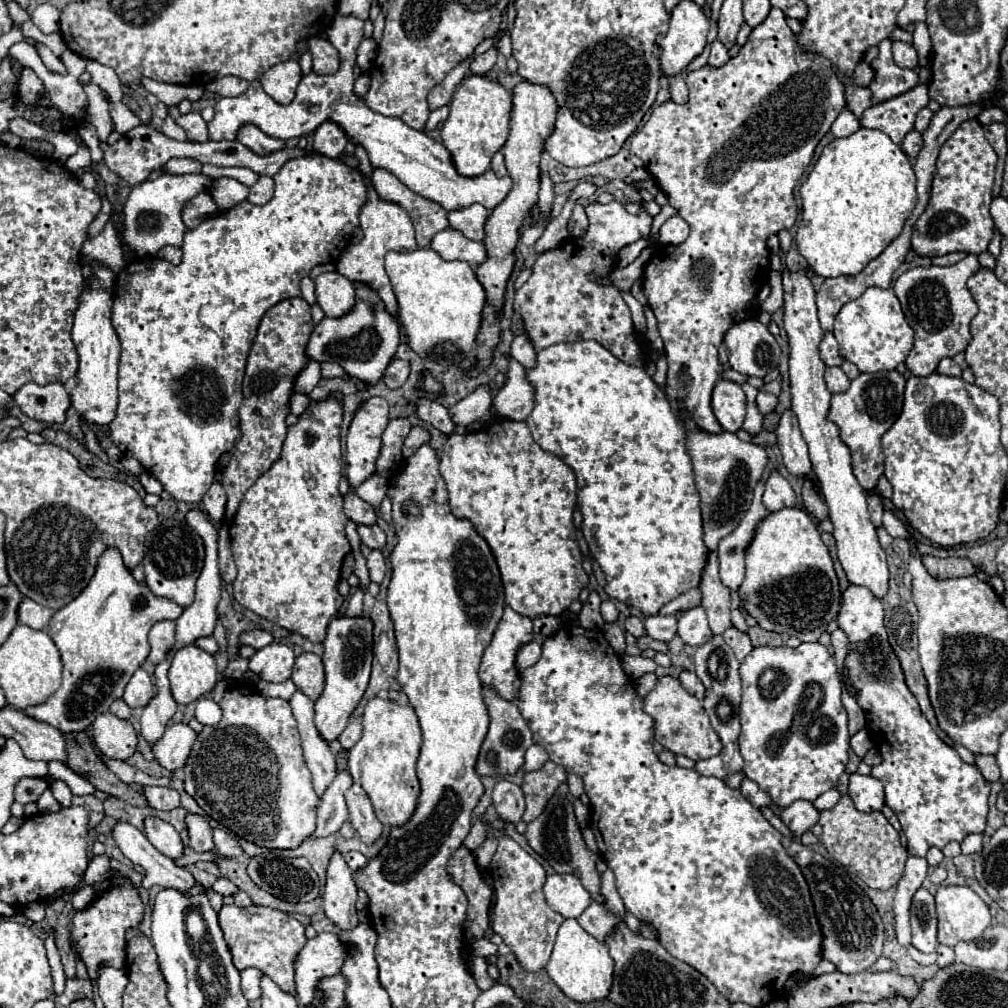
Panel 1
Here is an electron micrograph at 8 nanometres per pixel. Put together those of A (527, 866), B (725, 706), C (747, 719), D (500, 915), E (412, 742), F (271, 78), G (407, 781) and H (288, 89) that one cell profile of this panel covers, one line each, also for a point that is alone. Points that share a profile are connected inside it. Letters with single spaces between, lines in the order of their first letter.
A D
B
C
E G
F H

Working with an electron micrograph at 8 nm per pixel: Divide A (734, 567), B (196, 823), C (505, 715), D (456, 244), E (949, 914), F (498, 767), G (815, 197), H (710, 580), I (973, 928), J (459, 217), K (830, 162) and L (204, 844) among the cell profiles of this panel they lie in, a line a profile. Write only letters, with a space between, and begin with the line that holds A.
A
B L
C F
D
E I
G K
H
J

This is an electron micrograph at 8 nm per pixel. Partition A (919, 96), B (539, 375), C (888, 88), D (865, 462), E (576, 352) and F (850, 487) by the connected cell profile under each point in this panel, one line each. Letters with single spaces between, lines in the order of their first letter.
A
B E
C
D
F

